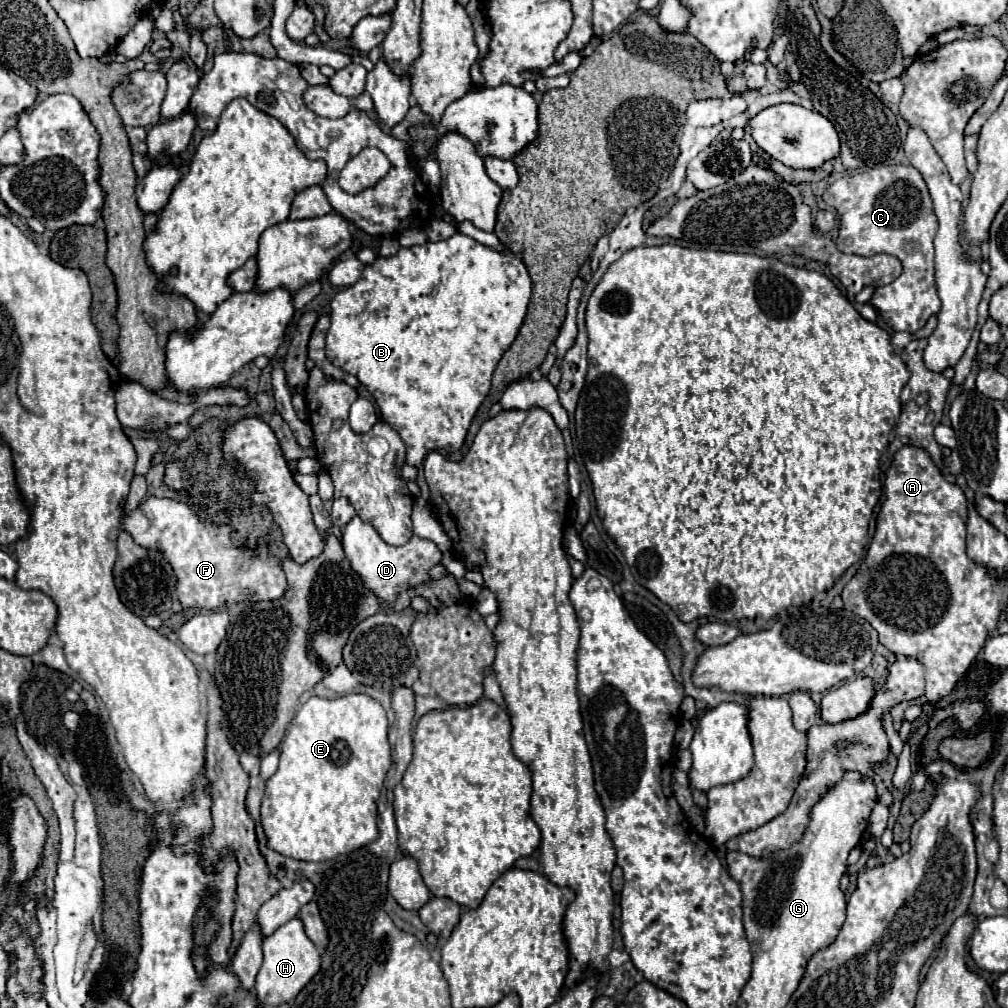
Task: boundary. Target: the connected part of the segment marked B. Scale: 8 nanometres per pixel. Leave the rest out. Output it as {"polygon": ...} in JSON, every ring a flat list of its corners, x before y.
{"polygon":[[455,233,451,239,443,239,443,241,427,241,421,247,419,245,401,247,391,257,377,255,377,259,363,269,363,275,355,285,339,291,333,297,333,301,331,301,331,327,327,331,327,359,333,365,341,367,343,371,355,375,365,385,365,389,375,397,375,401,379,405,381,419,385,423,389,423,399,433,399,437,403,439,405,449,407,449,407,457,405,457,407,465,421,467,423,459,431,451,443,449,447,453,453,453,453,451,459,451,463,447,471,419,475,417,479,405,483,403,483,399,487,397,487,393,491,389,493,371,495,371,499,359,503,357,503,353,515,341,519,327,523,325,527,305,529,305,529,297,531,297,531,279,527,275,525,263,521,261,521,257,517,257,509,249,495,251,491,247,477,243,475,239,471,239,469,235,463,235,463,233]]}

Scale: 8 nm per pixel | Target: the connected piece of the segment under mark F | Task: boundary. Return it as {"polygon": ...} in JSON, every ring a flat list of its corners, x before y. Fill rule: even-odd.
{"polygon":[[147,497,135,511,123,515,121,529,127,531,137,545,157,549,169,559,177,575,177,597,183,609,217,609,223,603,243,599,279,599,287,589,281,563,273,561,265,547,255,551,237,547,229,527,205,525,187,505,173,499]]}

